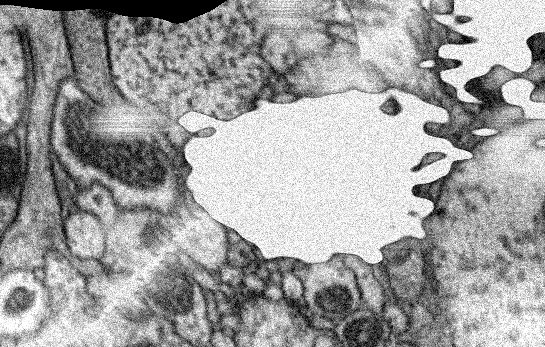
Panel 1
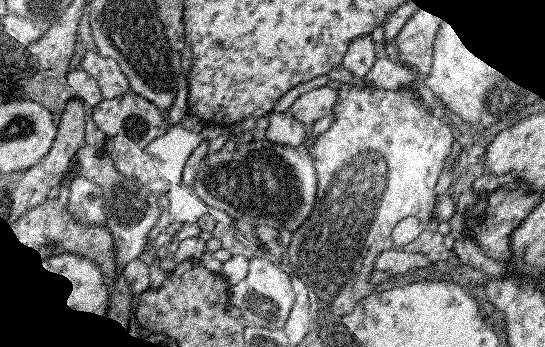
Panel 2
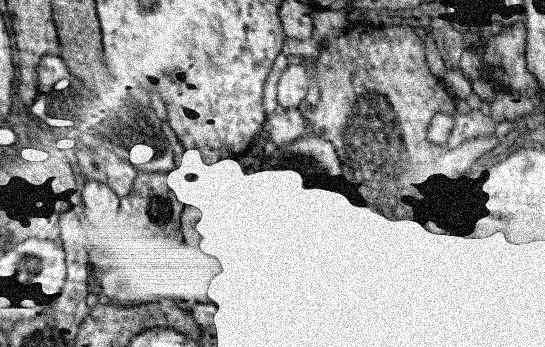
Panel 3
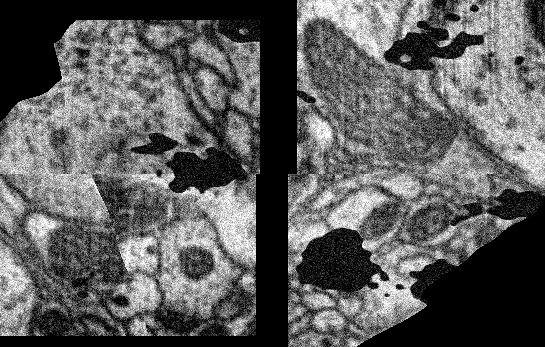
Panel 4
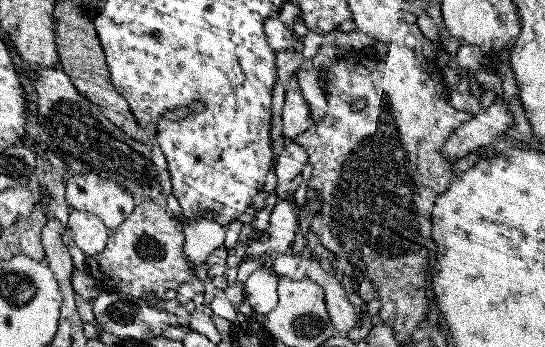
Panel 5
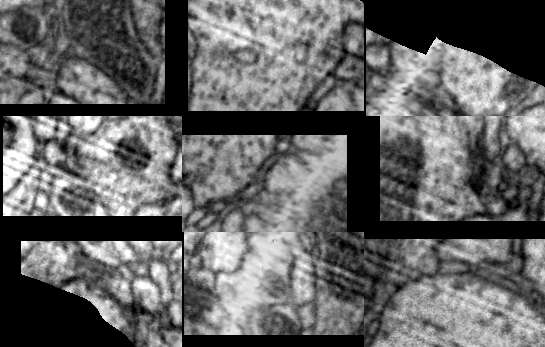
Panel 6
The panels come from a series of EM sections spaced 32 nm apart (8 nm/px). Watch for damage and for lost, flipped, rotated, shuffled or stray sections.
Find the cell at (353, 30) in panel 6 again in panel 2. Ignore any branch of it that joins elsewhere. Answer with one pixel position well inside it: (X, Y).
(360, 56)

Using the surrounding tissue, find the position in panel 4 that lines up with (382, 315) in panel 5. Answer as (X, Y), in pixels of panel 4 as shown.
(462, 194)

